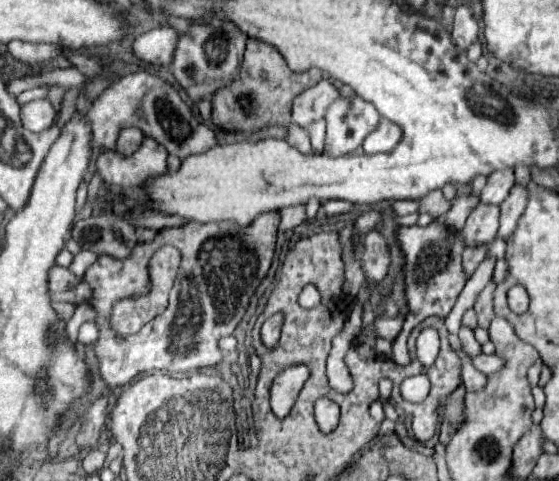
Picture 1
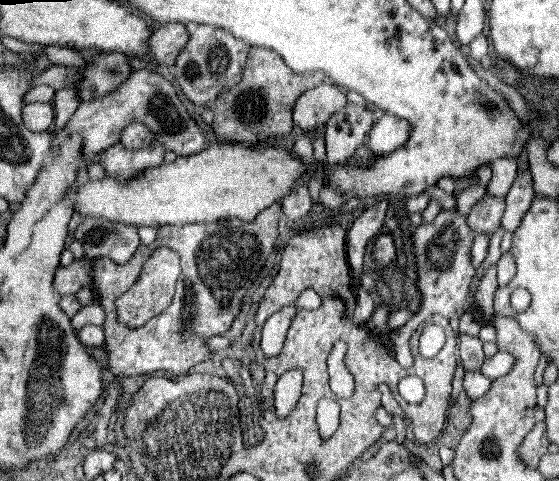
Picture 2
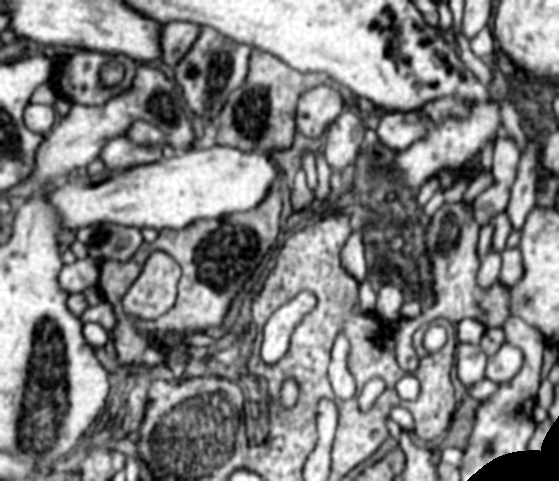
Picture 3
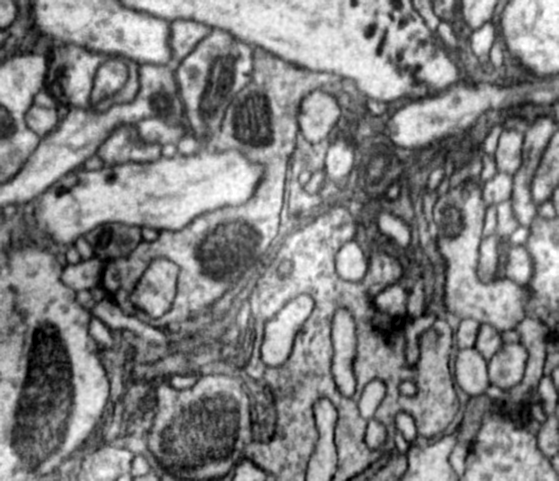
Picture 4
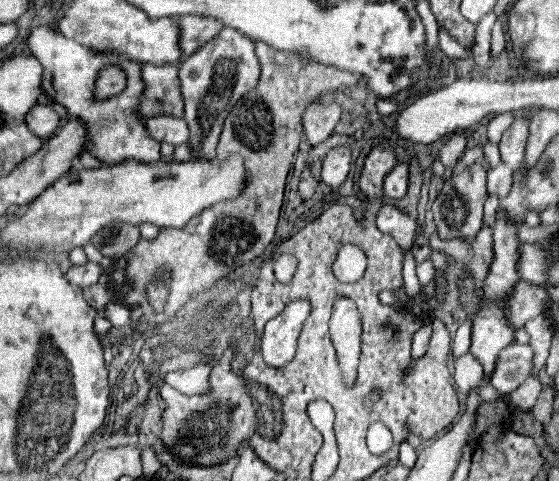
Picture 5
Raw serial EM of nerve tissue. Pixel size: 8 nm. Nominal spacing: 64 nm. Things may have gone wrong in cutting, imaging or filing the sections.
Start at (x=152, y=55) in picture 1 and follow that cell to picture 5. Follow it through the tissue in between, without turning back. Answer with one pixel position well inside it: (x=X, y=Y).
(x=196, y=31)

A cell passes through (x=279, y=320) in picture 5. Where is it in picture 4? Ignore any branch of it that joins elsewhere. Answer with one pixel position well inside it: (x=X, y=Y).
(x=279, y=335)

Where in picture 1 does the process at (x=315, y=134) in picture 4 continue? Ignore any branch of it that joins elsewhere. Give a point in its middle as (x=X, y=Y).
(x=312, y=105)

